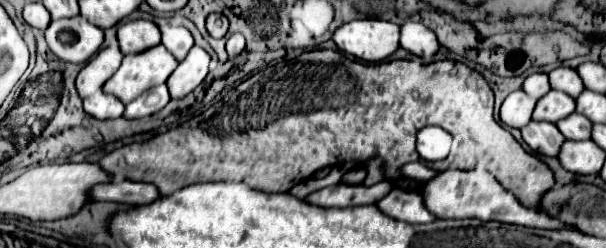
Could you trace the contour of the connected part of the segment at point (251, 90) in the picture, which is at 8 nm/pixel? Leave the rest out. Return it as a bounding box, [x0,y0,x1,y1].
[98,51,554,209]

